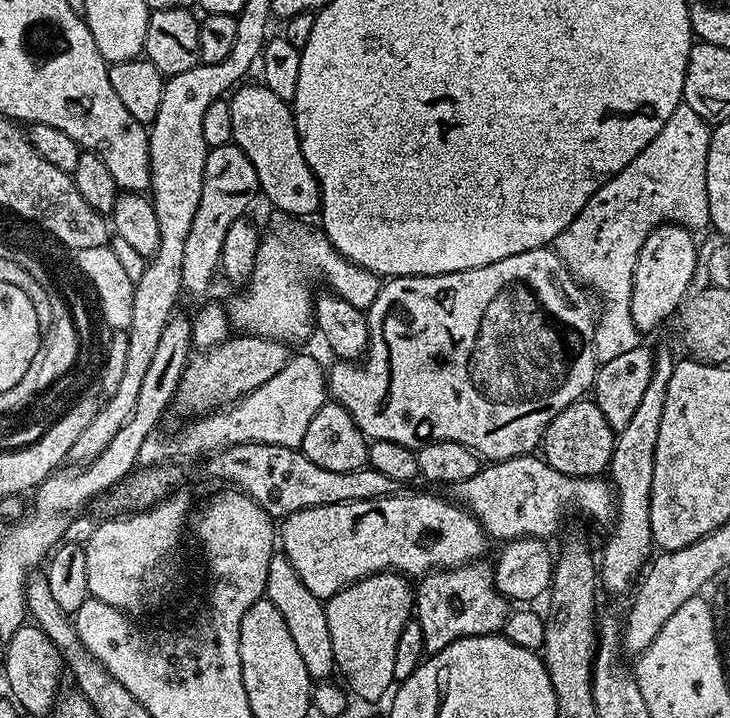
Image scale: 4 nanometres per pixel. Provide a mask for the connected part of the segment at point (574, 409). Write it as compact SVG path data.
M581 398L549 422L542 437L542 458L567 476L600 476L607 473L616 433L598 410L595 399Z

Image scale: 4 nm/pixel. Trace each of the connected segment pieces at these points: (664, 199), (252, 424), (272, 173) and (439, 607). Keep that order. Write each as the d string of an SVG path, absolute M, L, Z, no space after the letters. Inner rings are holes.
M681 102L678 110L666 118L666 126L658 130L658 134L606 186L598 189L582 206L578 218L558 234L554 241L554 251L560 255L562 262L572 271L572 275L591 290L598 297L602 307L598 312L594 338L592 339L592 349L600 364L610 362L614 358L626 354L629 350L641 347L642 334L636 329L634 318L630 314L630 294L632 293L632 279L634 278L634 266L638 262L638 254L642 250L642 242L660 224L680 224L683 228L697 230L696 228L708 228L711 225L710 218L710 198L706 194L706 158L710 150L710 138L712 128L710 124L699 117L686 103Z
M308 354L291 357L282 371L256 387L238 403L227 405L223 410L214 410L197 417L192 432L176 438L180 452L210 454L231 445L264 444L299 448L306 436L307 427L314 414L327 403L327 375L317 358Z
M245 83L231 93L232 143L254 164L260 192L288 218L312 218L320 211L320 187L302 154L291 103L265 88L263 83ZM245 87L245 88L244 88ZM233 95L233 96L232 96ZM312 216L312 217L308 217Z
M484 562L429 572L414 588L414 618L422 626L422 642L425 653L428 654L440 652L448 644L467 636L491 636L499 633L504 627L509 611L509 601L496 589L493 569L489 565L487 568Z

